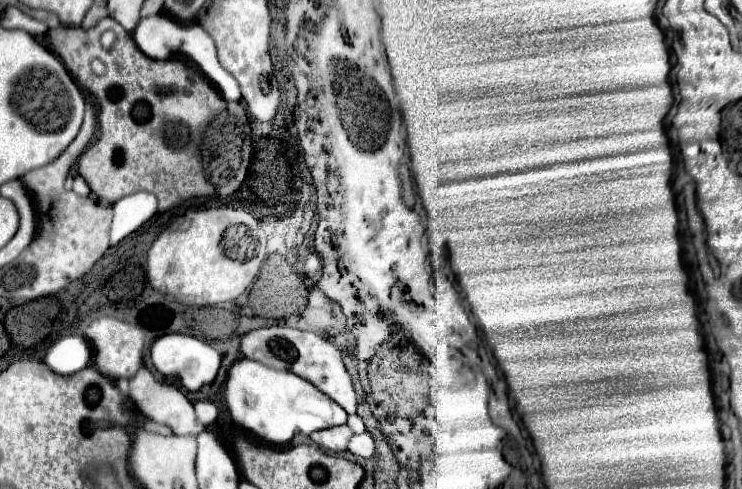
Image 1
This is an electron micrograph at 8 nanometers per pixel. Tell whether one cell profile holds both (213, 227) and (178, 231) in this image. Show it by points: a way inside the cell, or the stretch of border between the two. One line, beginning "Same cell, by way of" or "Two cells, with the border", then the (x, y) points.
Same cell, by way of (210, 241), (178, 232)

